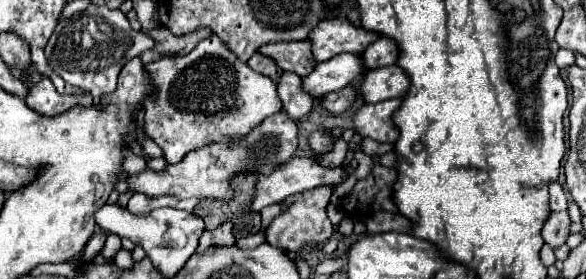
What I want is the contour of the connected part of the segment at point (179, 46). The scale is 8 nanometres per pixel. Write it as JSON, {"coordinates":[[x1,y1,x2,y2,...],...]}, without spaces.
{"coordinates":[[157,27,157,29,147,31,147,35,151,35,157,45,151,51,141,53,139,57,143,63,153,63,165,55,187,55,193,49,193,45,197,45,205,37,211,37,213,31,207,27,199,27,197,31,193,31,189,35,173,35,165,27]]}

